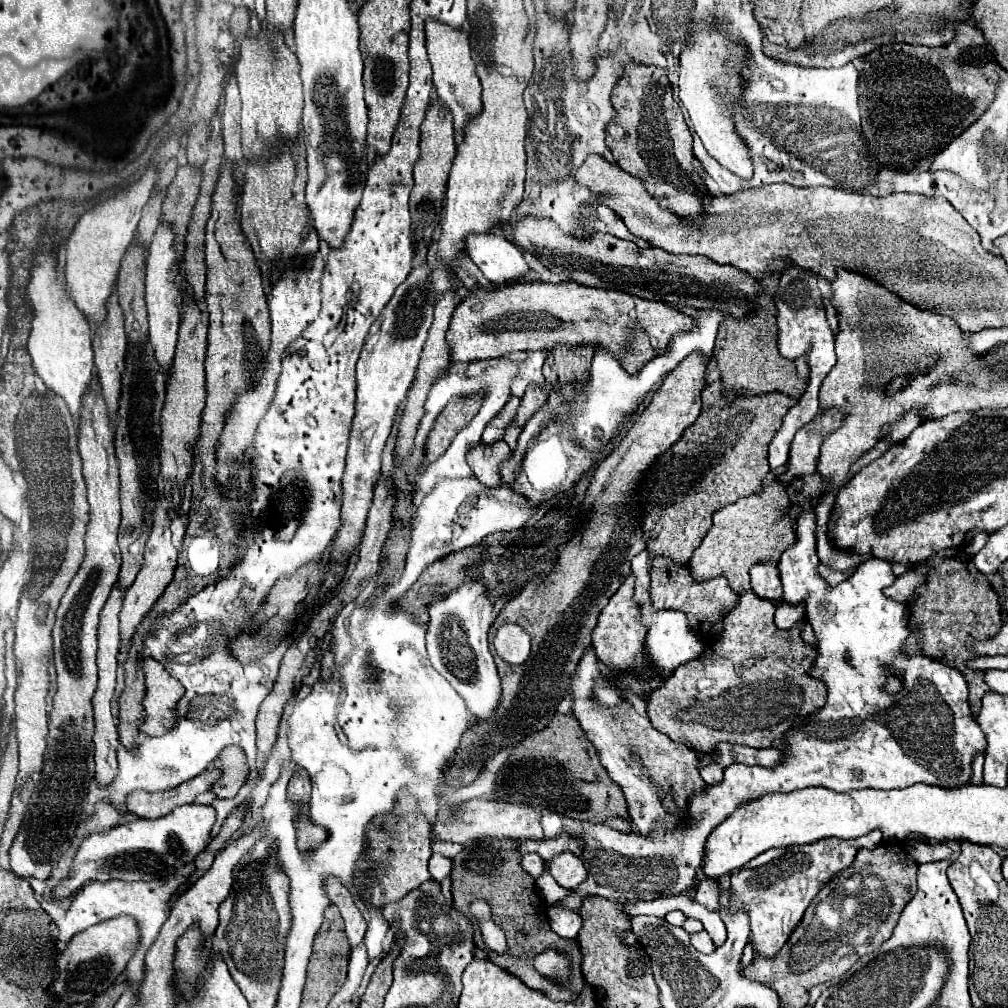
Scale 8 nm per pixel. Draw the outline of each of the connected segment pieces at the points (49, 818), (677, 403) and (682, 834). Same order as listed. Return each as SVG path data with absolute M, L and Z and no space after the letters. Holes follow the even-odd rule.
M93 376L93 382L89 384L87 392L83 394L83 406L81 406L81 420L79 420L79 454L83 460L83 476L89 490L89 506L91 506L91 520L87 524L87 536L85 536L85 560L71 580L59 610L57 620L53 628L53 640L55 640L55 668L57 668L57 692L53 698L53 706L49 712L49 734L47 734L47 754L43 770L35 778L35 790L29 798L23 824L9 848L9 864L11 870L17 876L35 876L39 880L45 880L51 874L51 860L57 860L61 856L61 850L65 844L69 844L73 830L77 828L81 814L83 814L83 796L87 794L87 782L95 776L95 760L93 760L93 708L91 698L97 688L97 624L99 624L99 612L105 606L105 600L109 598L109 592L113 584L119 578L121 568L121 552L117 544L117 530L119 530L119 472L117 472L117 458L115 458L115 446L113 446L113 428L109 424L109 410L101 394L101 384L97 376Z
M693 352L675 370L669 372L669 376L663 380L663 386L653 394L649 406L635 418L611 456L599 464L581 504L585 522L571 538L575 540L575 548L567 548L567 542L559 546L559 556L553 570L527 582L523 590L517 592L517 596L513 596L499 612L491 626L489 642L493 642L491 638L503 622L513 622L525 628L531 636L531 656L525 664L513 666L503 662L495 652L495 664L503 692L501 704L493 718L501 718L503 726L475 722L467 728L455 758L451 760L449 768L443 770L449 784L471 784L491 754L501 748L515 746L517 742L545 728L551 722L557 704L567 696L571 676L581 654L591 644L591 630L597 624L601 608L605 608L605 600L609 600L609 596L613 596L613 592L617 592L621 586L621 580L631 574L633 556L645 550L641 514L633 514L633 508L637 506L637 498L631 498L633 488L651 468L655 458L669 450L681 438L683 430L697 420L701 412L699 396L705 388L707 364L707 356Z
M805 510L799 518L797 518L797 532L795 532L795 542L781 554L781 560L779 560L779 570L781 570L781 580L783 580L783 590L785 590L785 600L789 602L799 602L799 600L805 600L807 604L807 620L813 624L813 630L817 632L817 640L821 640L819 644L819 654L809 670L809 676L823 682L825 688L827 688L827 702L821 710L817 710L815 714L811 714L809 718L805 718L801 724L793 726L791 732L781 740L781 754L783 754L783 760L779 766L775 768L765 768L765 766L745 766L745 764L731 764L727 770L725 770L725 776L723 776L723 782L715 784L715 786L705 786L705 792L699 792L699 794L693 794L689 796L687 800L687 816L679 822L679 826L675 828L663 828L663 826L653 826L651 834L649 836L643 836L643 834L623 834L623 832L617 832L613 828L607 828L603 824L585 824L583 822L583 828L585 828L585 836L581 836L585 840L585 854L583 854L583 864L587 866L587 880L583 884L579 884L575 890L571 890L571 896L567 896L565 900L561 900L559 904L567 910L579 910L579 904L585 896L603 896L607 900L617 900L617 902L639 902L639 900L651 900L651 898L663 898L663 896L677 896L680 894L687 894L693 886L695 886L695 876L697 876L697 870L701 866L701 850L703 850L703 844L709 836L709 832L719 826L725 818L729 818L737 808L741 808L743 804L751 802L751 800L757 800L759 796L763 794L771 794L771 792L793 792L793 790L799 790L799 788L809 788L809 786L823 786L823 788L831 788L835 792L849 792L849 790L859 790L859 788L877 788L877 790L895 790L895 788L901 788L901 786L913 786L917 782L921 784L931 784L931 786L941 786L941 788L957 788L957 786L965 786L971 782L971 776L973 776L973 770L971 770L971 764L973 764L973 758L977 754L983 754L985 748L987 748L987 740L985 740L985 734L983 730L979 728L979 724L975 722L975 718L971 716L971 708L969 708L969 702L967 702L967 682L963 678L963 674L947 664L941 664L933 658L927 658L927 656L915 656L915 654L905 654L903 650L903 644L909 636L909 628L907 628L907 622L909 622L909 616L911 616L911 610L901 604L901 602L895 602L891 598L887 598L881 590L889 584L893 584L895 576L891 572L891 564L887 560L881 560L881 558L871 558L863 564L859 564L859 568L855 570L855 574L841 582L839 586L835 588L829 588L823 580L819 580L817 576L817 516L813 510ZM887 670L893 672L895 676L899 676L903 680L903 688L897 692L897 694L887 694L885 692L885 684L887 684Z

